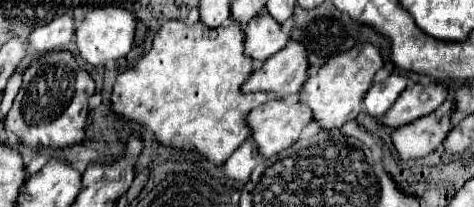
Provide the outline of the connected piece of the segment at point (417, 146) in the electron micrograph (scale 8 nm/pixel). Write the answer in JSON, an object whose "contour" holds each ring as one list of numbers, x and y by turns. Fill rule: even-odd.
{"contour":[[448,96,446,102,432,114,396,128,392,132,392,144,400,160,416,160,434,152,448,136,450,114,454,114,454,104]]}

